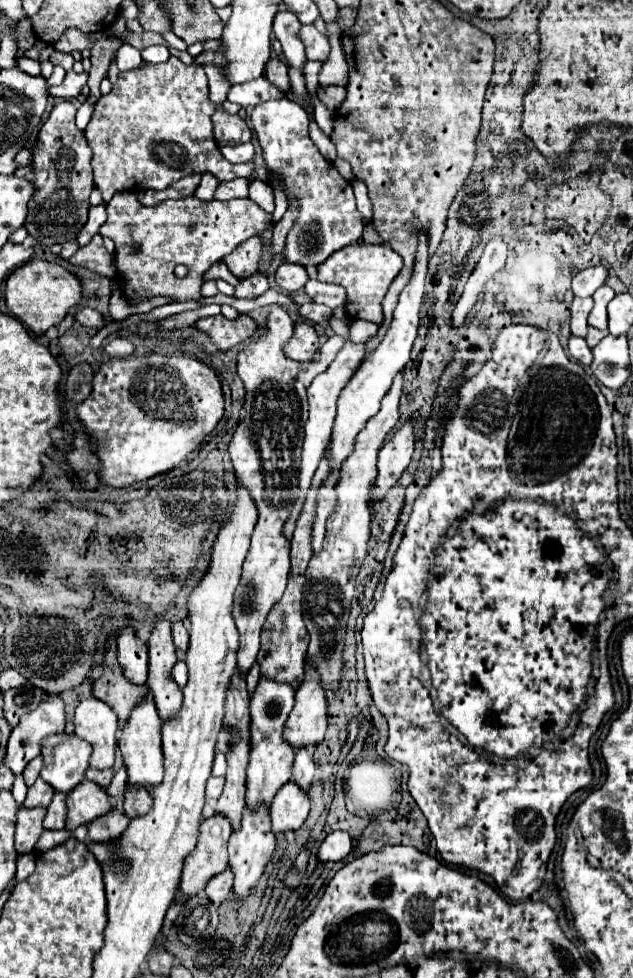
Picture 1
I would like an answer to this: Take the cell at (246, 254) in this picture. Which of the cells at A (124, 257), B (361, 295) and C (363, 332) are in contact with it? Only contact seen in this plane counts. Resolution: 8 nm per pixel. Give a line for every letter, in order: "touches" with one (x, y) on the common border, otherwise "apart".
A: touches (238, 245)
B: apart
C: apart

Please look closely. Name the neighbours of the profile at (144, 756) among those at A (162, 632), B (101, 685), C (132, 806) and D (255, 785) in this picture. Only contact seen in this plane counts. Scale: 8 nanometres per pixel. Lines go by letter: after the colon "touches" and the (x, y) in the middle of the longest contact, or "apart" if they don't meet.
A: touches (155, 706)
B: touches (132, 709)
C: touches (137, 785)
D: apart

